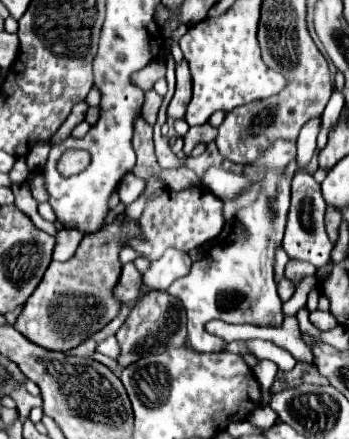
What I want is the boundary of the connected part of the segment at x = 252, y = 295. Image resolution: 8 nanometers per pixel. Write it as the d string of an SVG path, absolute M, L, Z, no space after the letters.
M277 139L273 141L253 163L263 169L263 177L259 181L249 181L243 173L233 173L221 167L207 169L203 173L203 185L209 187L221 199L237 199L251 185L259 185L261 191L251 205L239 207L235 213L237 223L243 227L243 235L235 241L217 243L211 247L203 259L195 261L191 271L173 281L167 289L171 295L181 299L187 311L187 343L195 347L209 347L211 341L203 341L203 327L211 319L221 319L227 323L251 323L251 325L281 325L281 299L277 295L275 285L275 251L281 247L287 211L291 201L291 179L285 177L285 167L289 161L297 157L297 141Z

